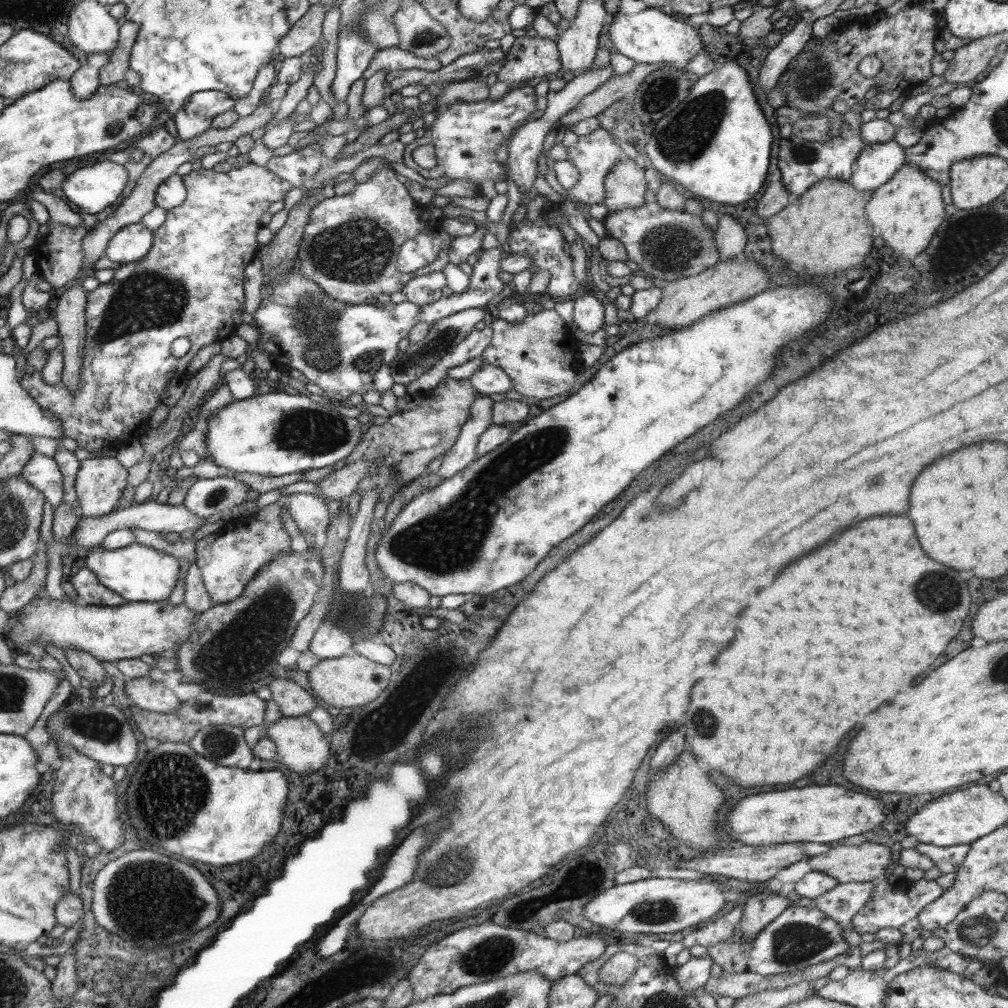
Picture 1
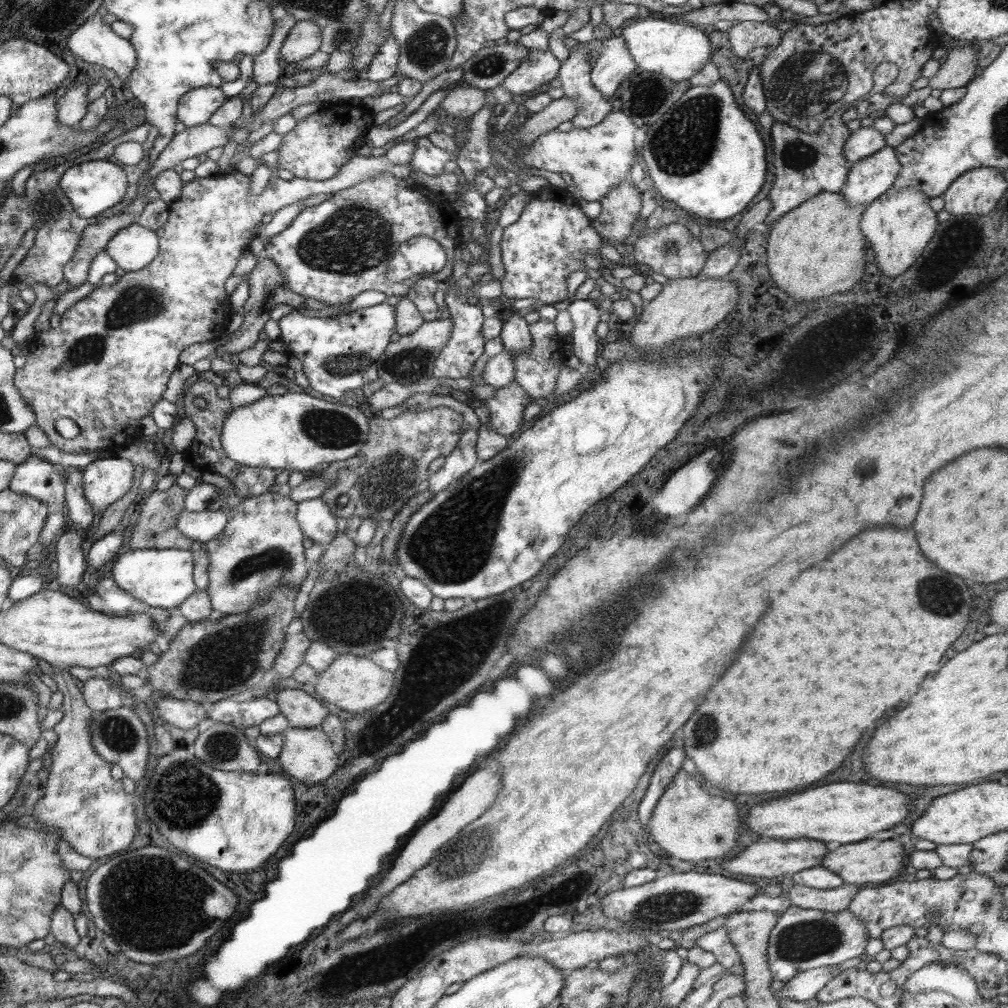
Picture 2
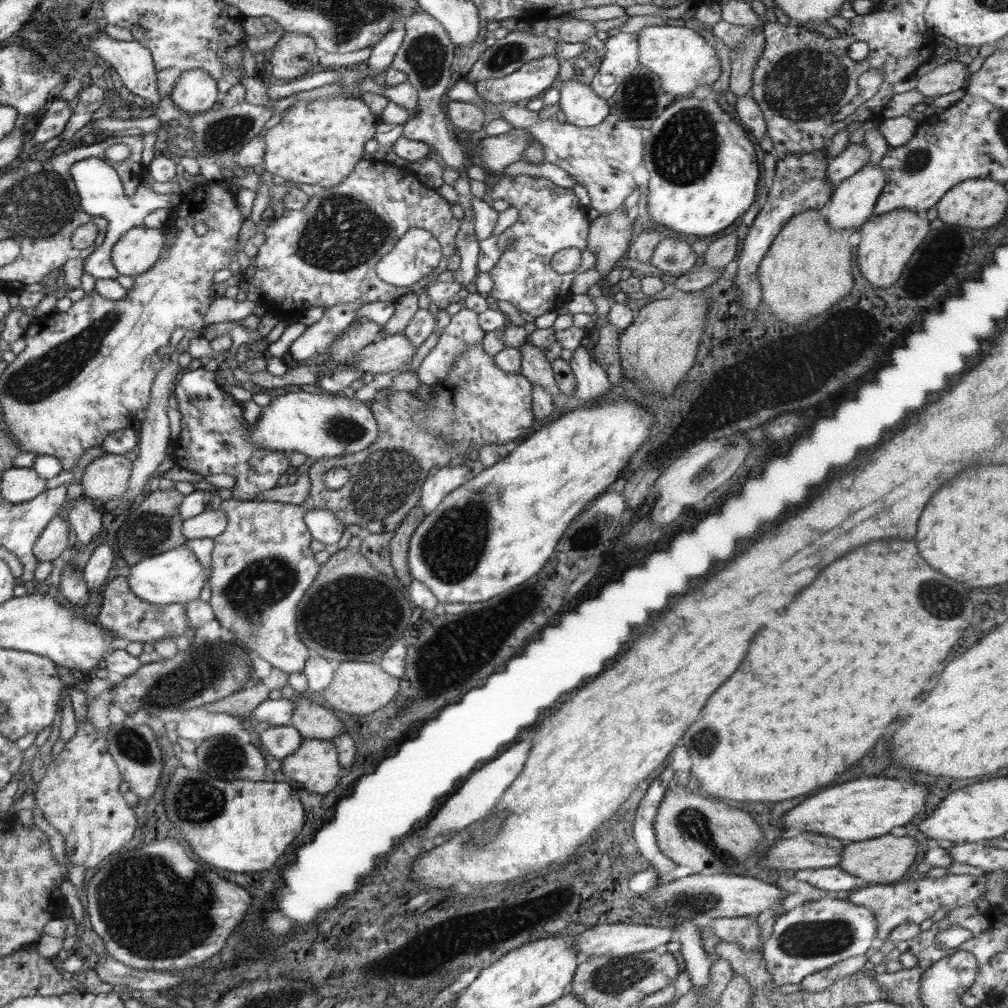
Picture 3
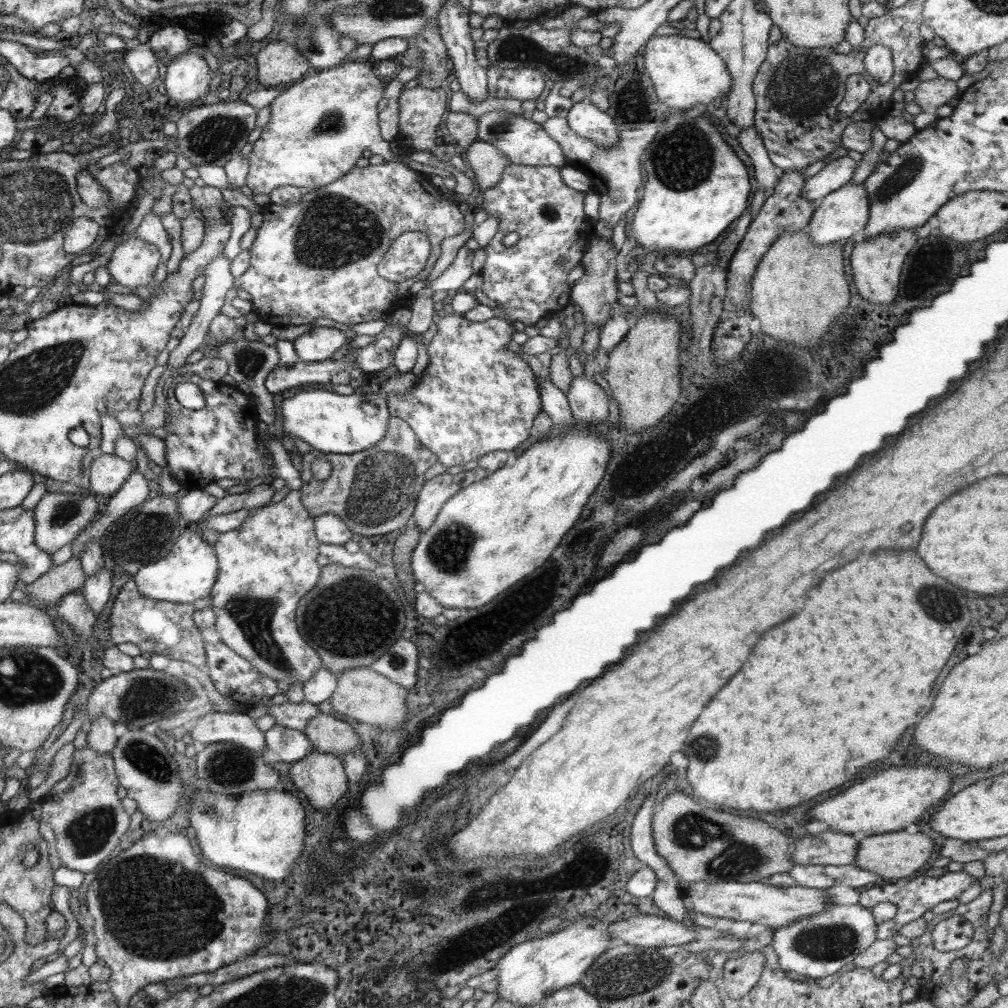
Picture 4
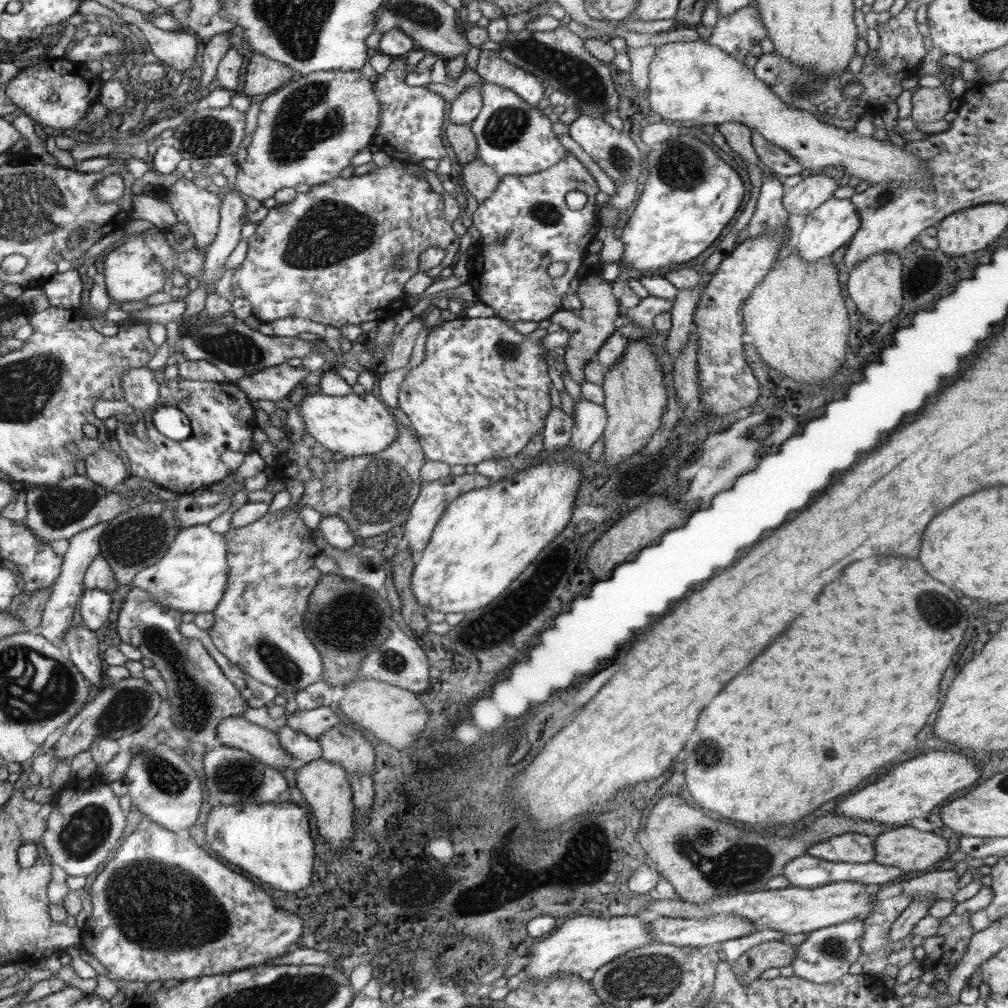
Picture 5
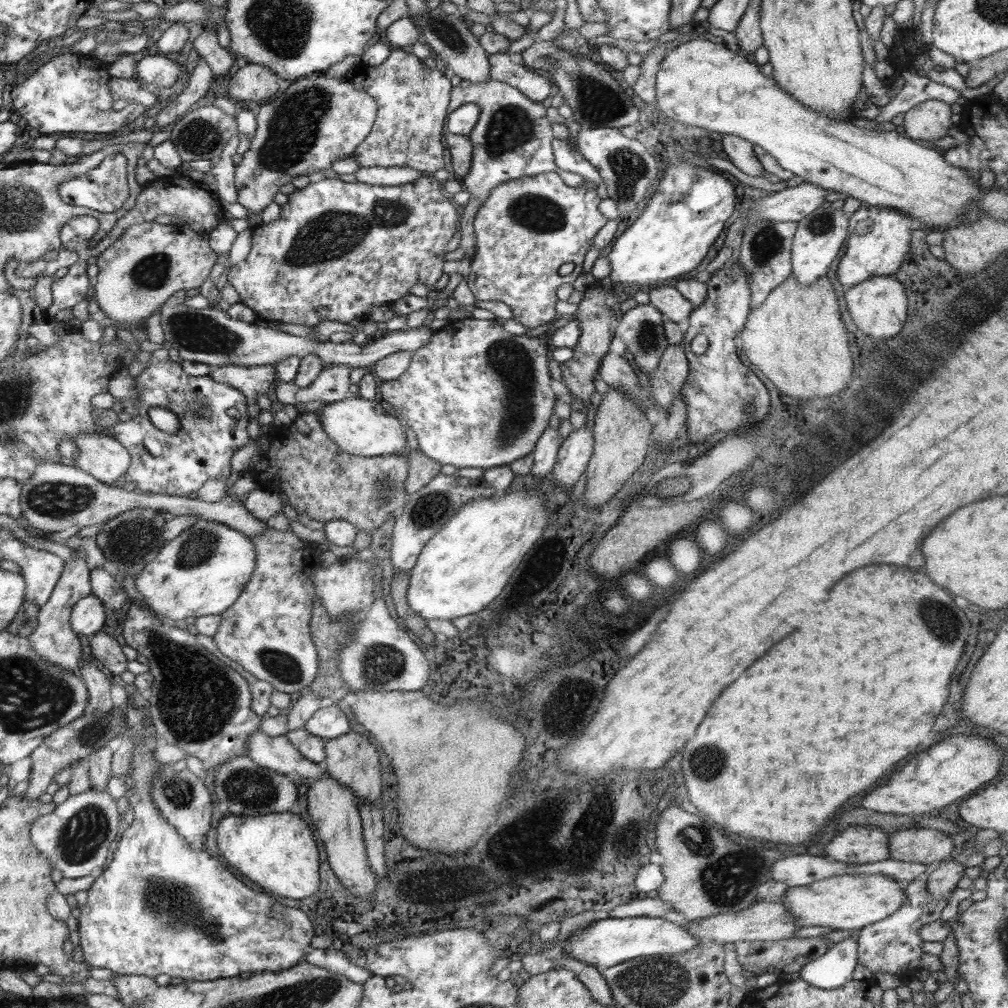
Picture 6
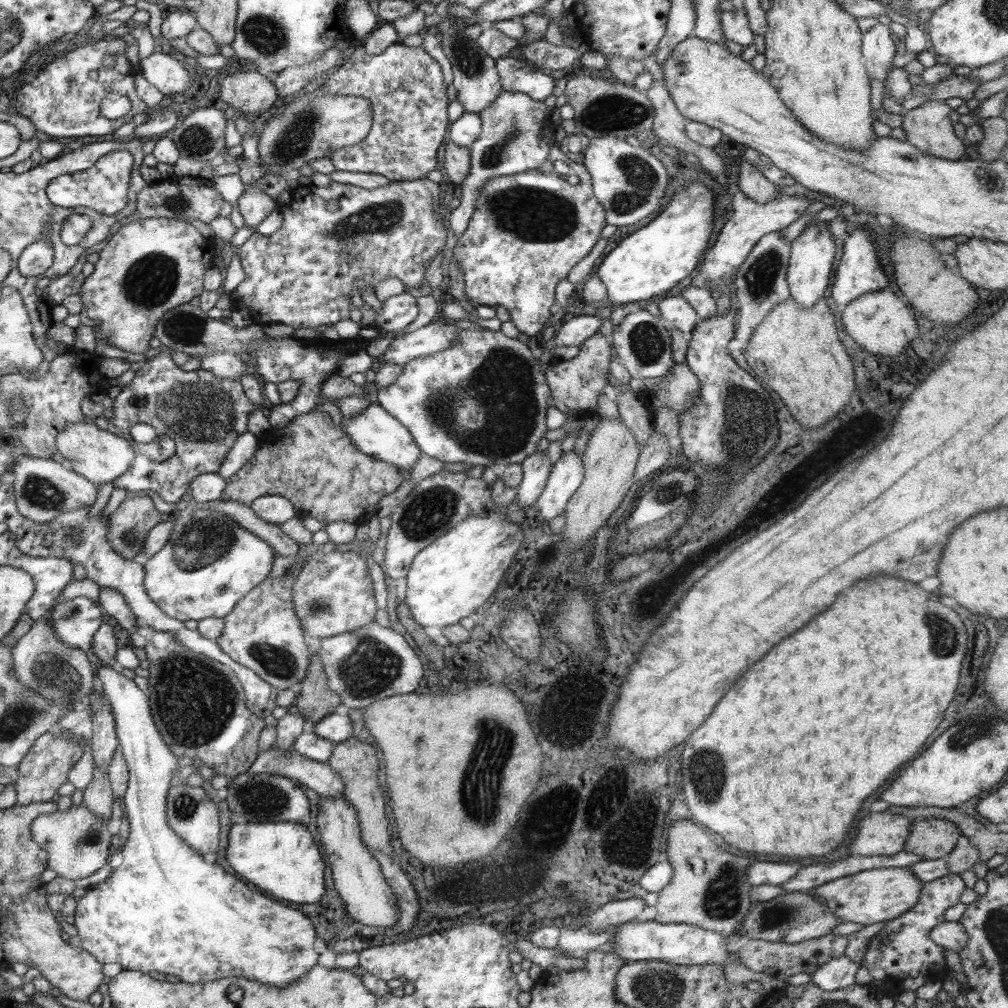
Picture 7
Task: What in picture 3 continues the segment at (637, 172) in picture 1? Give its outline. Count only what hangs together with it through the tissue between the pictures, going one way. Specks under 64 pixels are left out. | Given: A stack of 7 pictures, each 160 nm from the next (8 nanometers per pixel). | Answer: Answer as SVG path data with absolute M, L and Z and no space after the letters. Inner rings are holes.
M624 206L616 209L615 211L604 213L599 217L596 217L589 226L588 233L588 248L592 251L597 258L595 262L595 269L601 273L602 278L594 284L586 292L591 298L591 290L594 287L598 287L605 290L611 285L611 283L606 279L607 272L612 270L616 264L621 264L622 260L625 258L624 254L627 252L629 247L630 239L632 238L632 230L636 223L630 221L628 213L624 210Z

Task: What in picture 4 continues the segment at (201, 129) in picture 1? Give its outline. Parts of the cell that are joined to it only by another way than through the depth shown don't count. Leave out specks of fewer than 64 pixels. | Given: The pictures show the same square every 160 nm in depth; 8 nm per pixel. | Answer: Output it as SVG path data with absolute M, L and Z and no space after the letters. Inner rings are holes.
M190 50L174 55L166 64L165 72L163 83L172 103L198 105L207 101L214 73L204 58Z

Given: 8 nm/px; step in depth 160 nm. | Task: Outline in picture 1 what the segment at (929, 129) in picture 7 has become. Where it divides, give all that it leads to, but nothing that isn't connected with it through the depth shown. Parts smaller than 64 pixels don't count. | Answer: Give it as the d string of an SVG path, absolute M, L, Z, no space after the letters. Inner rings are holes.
M1003 33L988 35L981 39L974 39L967 45L954 52L944 79L946 83L956 83L959 86L969 86L976 82L980 74L986 74L992 58L1001 54L1005 43Z

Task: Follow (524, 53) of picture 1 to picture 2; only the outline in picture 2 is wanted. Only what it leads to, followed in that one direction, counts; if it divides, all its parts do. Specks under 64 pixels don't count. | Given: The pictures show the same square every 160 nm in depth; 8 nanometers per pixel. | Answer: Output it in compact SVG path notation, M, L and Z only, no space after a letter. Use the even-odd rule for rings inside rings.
M530 49L520 67L516 68L500 84L512 95L538 92L544 85L558 77L561 62L549 50Z

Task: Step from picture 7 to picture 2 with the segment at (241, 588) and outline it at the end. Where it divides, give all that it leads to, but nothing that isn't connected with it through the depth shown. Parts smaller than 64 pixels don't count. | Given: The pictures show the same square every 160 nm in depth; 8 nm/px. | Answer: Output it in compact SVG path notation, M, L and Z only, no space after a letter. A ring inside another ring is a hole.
M152 549L128 550L111 563L112 580L126 593L153 608L180 608L197 591L194 571L196 562L190 550Z

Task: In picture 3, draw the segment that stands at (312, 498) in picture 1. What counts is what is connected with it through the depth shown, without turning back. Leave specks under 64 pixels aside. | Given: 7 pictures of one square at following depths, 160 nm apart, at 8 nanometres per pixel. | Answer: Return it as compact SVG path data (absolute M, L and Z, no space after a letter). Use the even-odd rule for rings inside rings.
M323 508L305 509L304 519L312 537L324 545L338 543L346 529L345 523Z

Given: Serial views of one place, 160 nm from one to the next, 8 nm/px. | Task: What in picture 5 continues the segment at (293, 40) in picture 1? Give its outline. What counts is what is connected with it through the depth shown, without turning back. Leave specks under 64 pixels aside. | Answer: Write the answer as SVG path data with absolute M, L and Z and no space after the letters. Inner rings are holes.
M253 52L246 72L243 94L252 97L280 90L296 76L288 64Z

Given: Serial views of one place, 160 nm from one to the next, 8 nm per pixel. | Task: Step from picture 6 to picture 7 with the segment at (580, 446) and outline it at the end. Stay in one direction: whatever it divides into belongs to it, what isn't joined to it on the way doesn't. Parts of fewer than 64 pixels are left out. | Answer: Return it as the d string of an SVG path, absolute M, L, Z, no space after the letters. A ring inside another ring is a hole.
M573 450L563 452L553 464L545 489L533 506L544 521L550 522L565 510L570 497L585 479L583 466L581 456Z

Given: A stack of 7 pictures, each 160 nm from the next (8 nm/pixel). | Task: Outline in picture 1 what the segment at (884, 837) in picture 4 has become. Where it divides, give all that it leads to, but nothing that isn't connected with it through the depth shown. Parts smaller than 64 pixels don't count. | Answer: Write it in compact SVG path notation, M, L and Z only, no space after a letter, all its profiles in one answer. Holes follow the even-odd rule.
M872 842L849 846L832 844L824 854L810 860L810 868L832 876L840 884L877 882L890 864L890 852L886 845Z

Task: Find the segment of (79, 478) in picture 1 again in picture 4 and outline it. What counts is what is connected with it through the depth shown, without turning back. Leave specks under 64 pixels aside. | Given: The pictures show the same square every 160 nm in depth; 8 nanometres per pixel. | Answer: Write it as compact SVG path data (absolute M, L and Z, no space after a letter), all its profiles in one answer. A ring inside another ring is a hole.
M100 454L93 459L87 470L87 490L105 500L118 490L133 474L135 463L115 454Z

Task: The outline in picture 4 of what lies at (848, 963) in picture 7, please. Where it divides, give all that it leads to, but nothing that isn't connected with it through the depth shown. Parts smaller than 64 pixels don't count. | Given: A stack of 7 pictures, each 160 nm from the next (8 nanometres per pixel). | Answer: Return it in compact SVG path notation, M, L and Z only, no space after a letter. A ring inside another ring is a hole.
M832 905L811 917L798 919L772 930L772 948L778 954L780 970L821 979L842 970L845 964L876 942L877 922L869 908L860 905Z

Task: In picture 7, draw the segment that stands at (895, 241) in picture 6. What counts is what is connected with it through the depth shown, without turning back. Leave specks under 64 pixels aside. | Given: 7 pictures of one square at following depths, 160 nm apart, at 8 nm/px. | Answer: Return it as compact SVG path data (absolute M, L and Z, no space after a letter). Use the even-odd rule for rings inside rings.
M866 227L856 229L852 234L846 235L845 240L840 264L834 272L834 284L830 290L832 298L841 308L860 295L886 289L889 286L888 278L878 261L879 251L876 248L876 240L872 239L872 232Z

